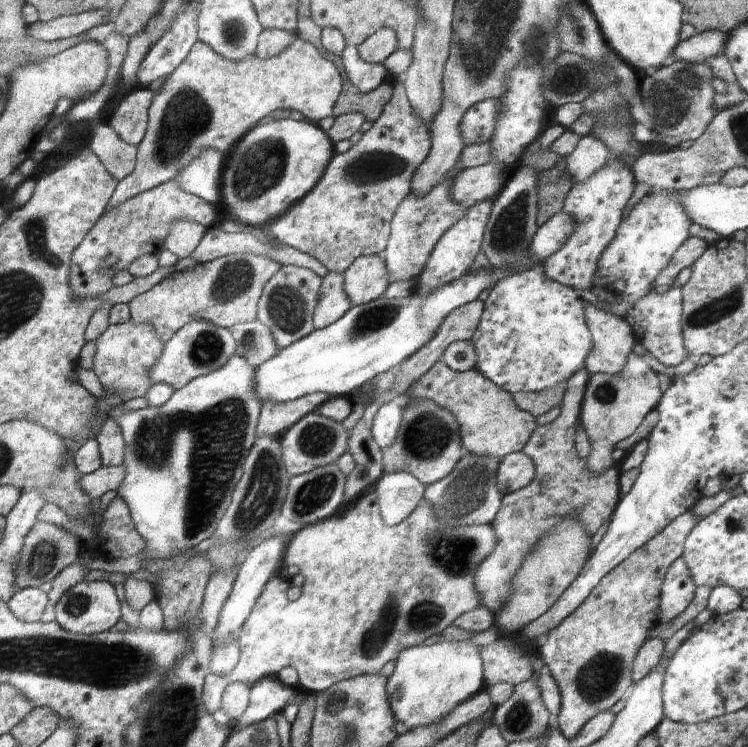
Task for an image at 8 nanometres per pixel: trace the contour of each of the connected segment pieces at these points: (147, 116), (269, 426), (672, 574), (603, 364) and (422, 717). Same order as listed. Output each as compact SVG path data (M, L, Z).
M140 85L115 112L110 124L127 144L140 146L147 138L151 125L151 109L158 94L158 86Z
M311 393L295 401L279 403L272 400L264 401L255 437L258 439L276 437L278 434L287 432L329 398L327 395Z
M683 557L667 571L659 603L659 623L672 622L686 611L695 596L695 583Z
M585 302L585 315L593 336L593 350L585 367L591 376L621 374L629 362L636 339L627 320Z
M440 640L430 646L417 645L405 649L396 658L386 685L387 698L390 700L395 721L400 721L409 731L414 727L441 722L456 706L475 697L482 690L484 670L481 648L470 640Z

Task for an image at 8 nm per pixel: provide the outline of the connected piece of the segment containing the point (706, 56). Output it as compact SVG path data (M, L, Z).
M720 30L697 33L680 42L674 55L681 61L690 63L708 61L710 58L724 53L728 34L730 33Z

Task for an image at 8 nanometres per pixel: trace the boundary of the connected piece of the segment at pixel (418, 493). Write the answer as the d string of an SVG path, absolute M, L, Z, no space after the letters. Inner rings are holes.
M384 471L374 487L384 520L390 525L398 525L411 516L424 498L425 488L407 471Z

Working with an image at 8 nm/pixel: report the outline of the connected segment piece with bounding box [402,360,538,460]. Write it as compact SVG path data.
M440 360L439 362L436 362L430 370L428 370L427 374L424 374L405 394L405 397L402 399L402 404L404 405L406 400L412 400L412 399L429 399L433 402L436 402L439 404L439 406L446 407L447 410L452 411L459 420L461 424L461 440L464 447L467 448L467 451L470 453L476 454L476 455L483 455L483 456L490 456L493 458L498 458L500 460L504 459L505 457L508 457L512 453L518 453L521 452L526 443L529 441L530 437L533 433L538 429L538 418L533 416L532 414L529 414L528 412L519 410L518 407L516 407L514 396L510 395L508 392L504 391L502 388L499 388L496 386L495 383L492 383L490 380L487 380L482 374L479 374L478 371L476 371L474 368L471 370L465 371L465 372L455 372L452 371L450 367L447 366L446 363L443 362L443 360Z

